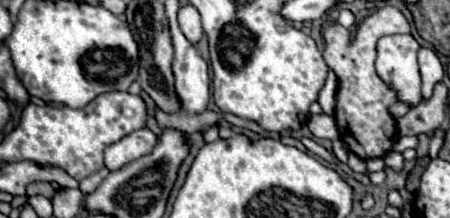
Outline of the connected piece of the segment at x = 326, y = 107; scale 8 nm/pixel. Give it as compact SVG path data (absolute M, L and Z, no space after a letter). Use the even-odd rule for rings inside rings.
M329 71L327 81L323 89L319 91L319 105L323 107L323 113L327 115L333 115L333 109L335 109L335 89L337 89L337 77L333 71Z

